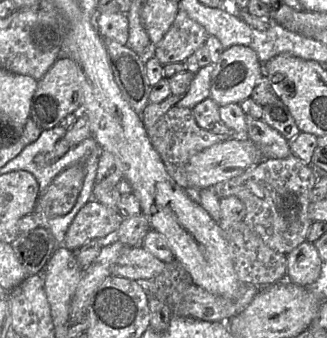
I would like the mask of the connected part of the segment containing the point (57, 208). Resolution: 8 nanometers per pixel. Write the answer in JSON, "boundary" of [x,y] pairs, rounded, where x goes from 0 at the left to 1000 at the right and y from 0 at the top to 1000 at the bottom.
{"boundary":[[[251,485],[183,509],[119,580],[101,630],[122,621],[144,642],[171,642],[211,627],[232,598],[257,518],[260,497]]]}

